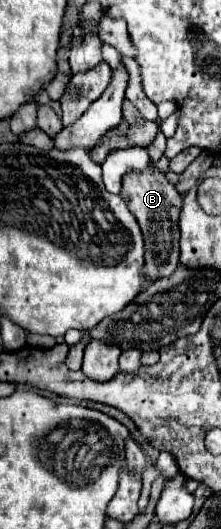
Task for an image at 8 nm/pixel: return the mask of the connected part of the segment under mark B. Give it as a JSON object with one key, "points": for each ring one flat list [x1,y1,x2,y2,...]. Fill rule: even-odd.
{"points":[[148,165,144,171,130,171,122,179,124,201,132,215,136,217,138,225,142,227,144,241,146,241,146,265,144,273,148,279,158,279,170,275,178,265,178,213,182,207,182,195,178,193,176,185,170,183,166,173]]}

